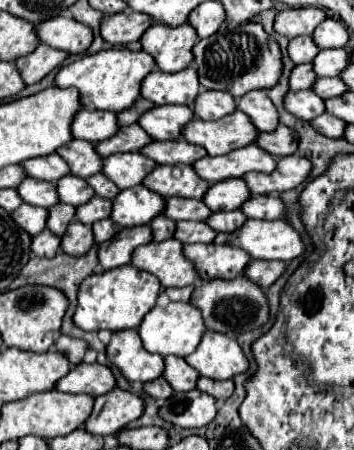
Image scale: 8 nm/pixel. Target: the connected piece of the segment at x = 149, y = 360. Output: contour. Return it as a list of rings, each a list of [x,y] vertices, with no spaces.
[[[137,330],[113,332],[107,344],[107,360],[117,366],[129,382],[149,382],[163,374],[163,358],[143,348]]]

